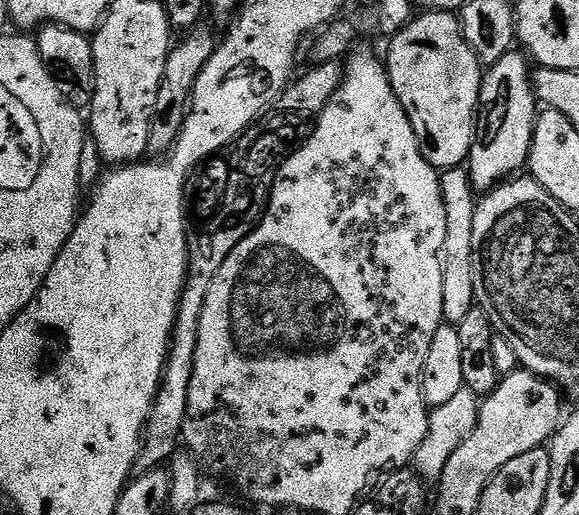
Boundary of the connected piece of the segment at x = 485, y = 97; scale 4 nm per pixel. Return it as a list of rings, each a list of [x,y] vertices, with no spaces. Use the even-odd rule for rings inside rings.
[[[513,49],[487,68],[480,85],[480,105],[476,137],[466,166],[477,192],[487,193],[505,182],[528,162],[532,134],[538,114],[538,100],[528,71],[529,60],[519,50]]]

